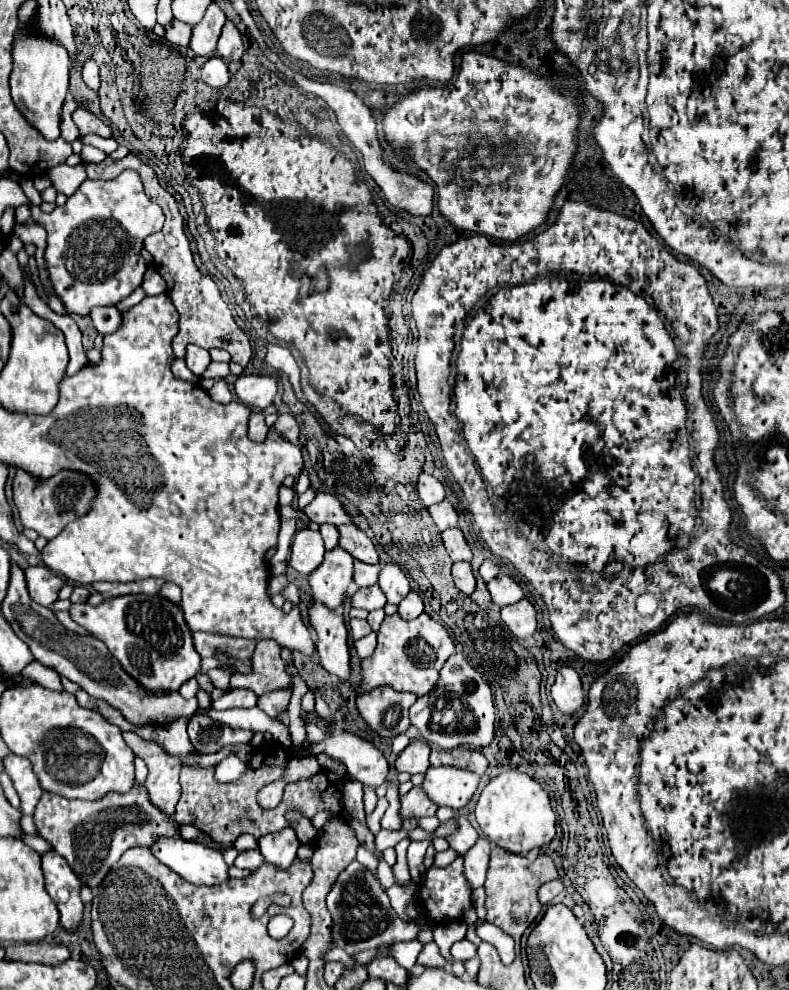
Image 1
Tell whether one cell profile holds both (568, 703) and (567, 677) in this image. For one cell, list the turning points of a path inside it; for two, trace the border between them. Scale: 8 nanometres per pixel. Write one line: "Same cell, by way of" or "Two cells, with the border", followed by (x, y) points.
Same cell, by way of (565, 690)

